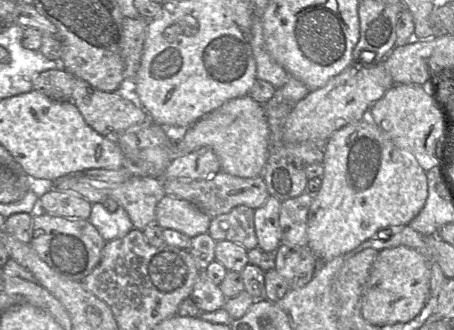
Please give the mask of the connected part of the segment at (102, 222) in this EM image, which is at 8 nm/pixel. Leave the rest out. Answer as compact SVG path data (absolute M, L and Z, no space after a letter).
M94 203L88 220L106 242L123 238L135 228L128 213L121 206L111 213L101 203Z

